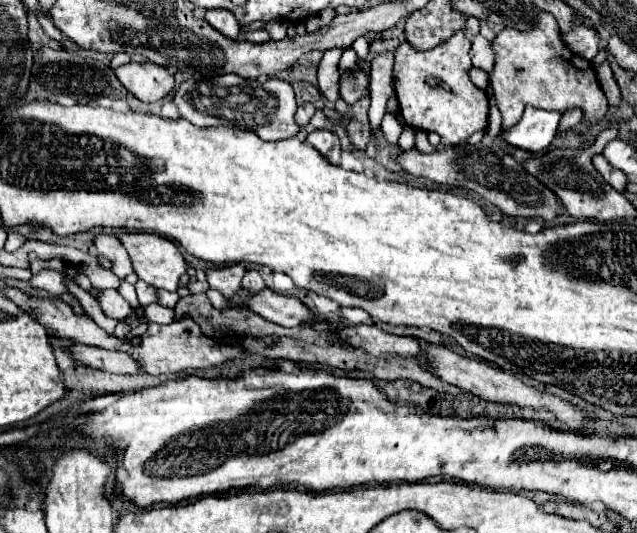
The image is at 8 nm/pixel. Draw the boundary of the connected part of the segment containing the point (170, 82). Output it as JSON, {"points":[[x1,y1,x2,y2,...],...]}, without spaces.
{"points":[[152,61,120,65,116,77,134,97,146,103,160,101,174,89,174,75]]}

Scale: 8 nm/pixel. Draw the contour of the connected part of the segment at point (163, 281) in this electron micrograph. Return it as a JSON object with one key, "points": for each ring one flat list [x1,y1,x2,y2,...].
{"points":[[118,233,116,237,128,251,138,279,142,279,144,283,158,287,158,289,166,289,166,291,178,289,180,277,186,273,186,261,184,261,180,249,172,241,168,241,156,233]]}

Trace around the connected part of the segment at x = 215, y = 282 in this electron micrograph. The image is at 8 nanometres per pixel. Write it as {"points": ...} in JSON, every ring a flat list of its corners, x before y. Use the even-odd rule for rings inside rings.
{"points":[[240,263,220,267,220,269,214,267,214,269,206,271,206,279,208,279,210,287,218,289,226,299,234,297,234,293,238,293,242,277,244,277,244,267]]}

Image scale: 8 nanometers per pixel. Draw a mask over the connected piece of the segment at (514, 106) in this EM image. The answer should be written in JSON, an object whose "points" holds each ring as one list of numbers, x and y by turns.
{"points":[[540,11,536,15,536,25,528,31,502,29,492,41,494,69,490,73,490,85,494,89,496,107,502,113,502,129,516,125,524,113,526,105,536,109,558,109,568,111,580,107,584,117,594,125,608,121,608,101,600,89,596,71,592,63,576,57,560,39,560,29,550,13]]}

